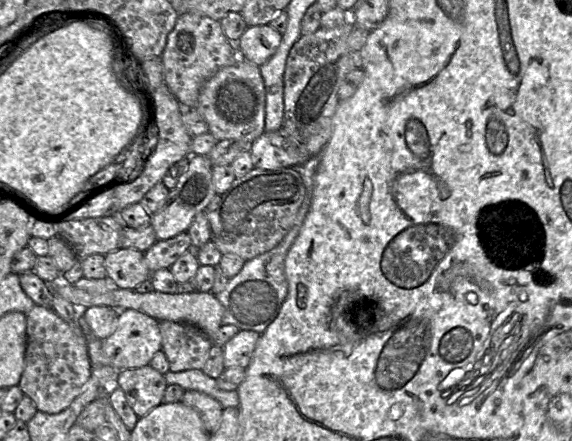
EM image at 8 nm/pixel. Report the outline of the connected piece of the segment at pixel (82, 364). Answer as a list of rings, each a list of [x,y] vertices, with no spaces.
[[[36,305],[26,314],[27,344],[25,366],[18,386],[35,403],[40,412],[57,414],[66,409],[82,392],[82,388],[91,376],[91,361],[88,345],[81,327],[72,327],[58,316],[52,308]]]

